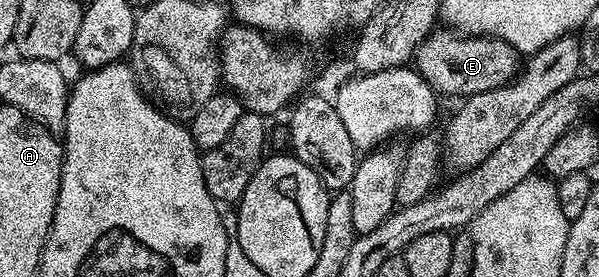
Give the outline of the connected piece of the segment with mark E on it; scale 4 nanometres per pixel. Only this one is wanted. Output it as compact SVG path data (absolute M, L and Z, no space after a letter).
M436 28L416 48L413 69L434 88L436 95L470 96L512 82L521 69L521 55L500 38L488 38L482 34L468 36L450 28Z

